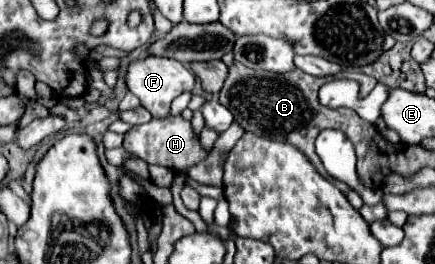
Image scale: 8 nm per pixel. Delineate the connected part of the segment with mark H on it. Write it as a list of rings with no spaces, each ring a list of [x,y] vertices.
[[[169,116],[165,120],[153,118],[147,124],[133,126],[125,134],[123,148],[129,150],[129,152],[133,152],[135,156],[139,156],[141,160],[145,160],[147,164],[165,166],[165,168],[171,168],[173,172],[187,172],[191,166],[203,162],[207,158],[207,154],[209,154],[209,150],[205,150],[201,146],[199,136],[195,134],[191,122],[185,120],[185,118],[181,118],[181,116]]]

